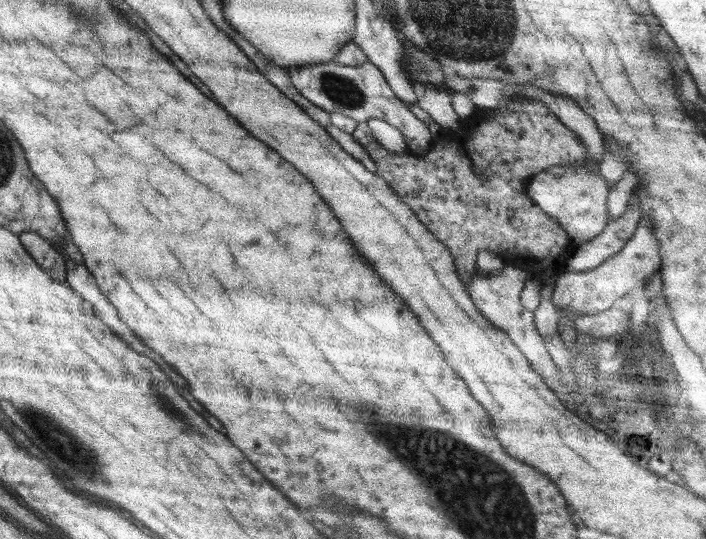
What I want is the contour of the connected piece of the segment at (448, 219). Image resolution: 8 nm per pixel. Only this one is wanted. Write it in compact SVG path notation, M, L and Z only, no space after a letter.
M520 97L510 99L508 105L502 105L498 111L492 113L478 109L475 116L464 120L458 131L440 130L444 141L432 142L432 149L424 155L414 155L408 151L404 154L389 151L378 144L364 121L357 123L356 130L351 134L376 163L375 173L408 204L426 229L450 249L456 273L464 283L464 288L468 288L470 277L474 275L478 252L484 249L500 253L507 264L524 269L540 280L544 274L552 274L557 279L564 272L568 272L565 259L579 245L566 233L566 229L534 204L527 194L527 188L530 180L546 168L582 166L586 158L586 147L578 133L564 126L540 101Z

